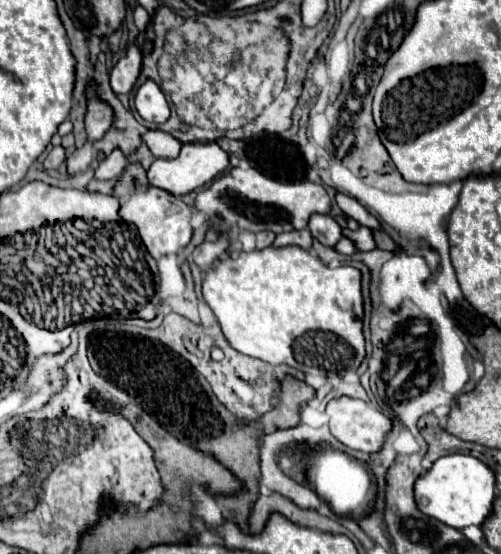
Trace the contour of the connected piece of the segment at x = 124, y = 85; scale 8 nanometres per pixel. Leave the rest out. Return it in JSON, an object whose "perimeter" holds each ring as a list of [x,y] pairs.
{"perimeter":[[[130,42],[126,48],[126,54],[116,62],[116,66],[110,72],[110,84],[116,94],[128,94],[140,74],[142,66],[142,52],[138,42]]]}

